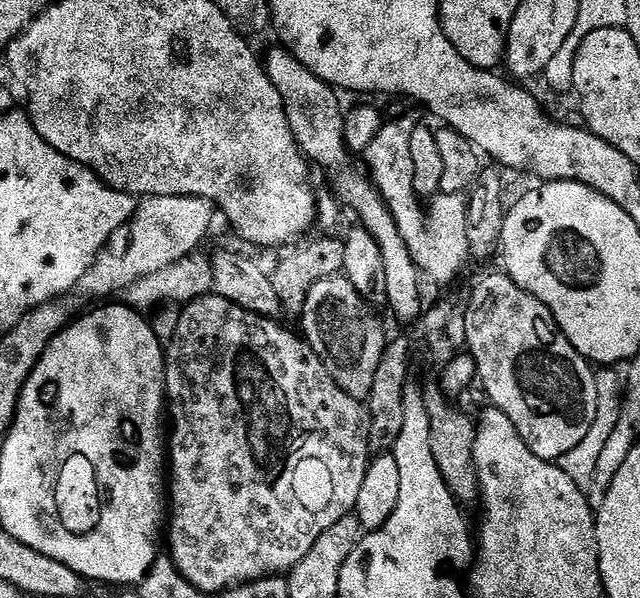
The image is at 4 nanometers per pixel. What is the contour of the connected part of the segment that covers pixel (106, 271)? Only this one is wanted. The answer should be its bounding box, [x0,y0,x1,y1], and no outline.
[78,196,218,298]

